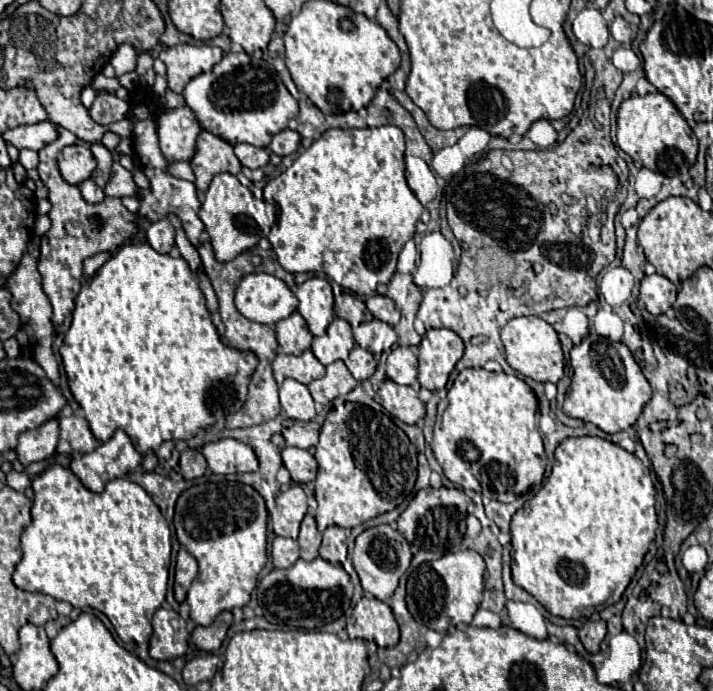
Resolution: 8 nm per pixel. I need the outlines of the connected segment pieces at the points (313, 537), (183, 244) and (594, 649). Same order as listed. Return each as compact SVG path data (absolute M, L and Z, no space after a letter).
M307 514L301 522L301 532L299 532L299 546L301 546L301 558L303 560L313 560L319 556L319 546L321 546L321 534L317 530L315 518Z
M167 214L167 218L169 218L169 222L175 226L175 232L177 232L177 248L179 248L179 254L189 262L189 266L193 268L193 270L197 270L197 268L201 268L201 258L199 258L199 254L197 254L197 248L187 240L187 236L185 236L185 232L183 232L183 226L181 226L181 220L177 218L177 216L173 216L173 214Z
M587 620L583 624L583 628L579 630L579 640L583 642L587 652L597 654L599 652L599 644L603 642L605 634L607 634L607 626L605 626L603 620Z

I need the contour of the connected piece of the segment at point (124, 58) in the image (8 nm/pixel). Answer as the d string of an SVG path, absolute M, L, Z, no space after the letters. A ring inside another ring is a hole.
M121 44L121 48L117 48L117 52L111 58L111 66L115 68L117 76L135 70L135 64L137 64L137 52L129 48L129 44Z

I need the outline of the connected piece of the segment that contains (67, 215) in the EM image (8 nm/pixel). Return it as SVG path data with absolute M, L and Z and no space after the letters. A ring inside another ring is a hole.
M57 126L57 134L59 136L55 142L51 142L39 150L39 166L37 166L41 180L49 188L49 202L51 202L49 218L53 222L51 230L43 236L37 270L43 278L43 292L47 294L47 298L51 300L51 306L53 306L53 324L61 324L63 318L67 314L71 314L75 308L75 298L77 298L81 278L83 278L83 260L97 252L103 252L103 250L117 252L121 248L121 244L125 244L125 240L135 236L139 230L137 216L129 214L129 210L123 206L123 202L119 198L105 198L99 204L89 204L83 200L77 186L71 186L61 178L61 172L57 168L57 154L65 146L75 144L77 136L61 126ZM117 216L123 220L125 232L123 232L123 228L119 228L119 222L115 220ZM83 226L91 228L91 232L87 236L81 234Z

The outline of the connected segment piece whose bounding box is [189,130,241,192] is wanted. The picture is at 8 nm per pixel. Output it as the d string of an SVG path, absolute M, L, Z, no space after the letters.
M207 130L197 136L197 150L189 164L195 172L195 186L203 192L209 188L211 178L219 172L241 172L241 162L233 154L233 146Z

